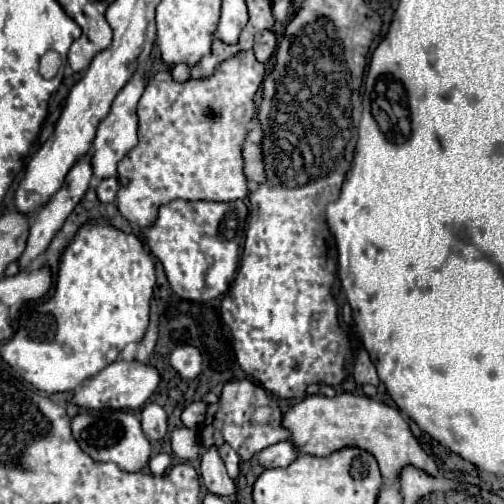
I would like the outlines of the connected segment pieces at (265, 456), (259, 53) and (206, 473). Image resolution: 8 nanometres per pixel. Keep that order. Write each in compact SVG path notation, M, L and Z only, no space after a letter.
M291 441L275 443L259 453L259 461L263 467L287 467L297 457L299 451L295 451L295 445Z
M265 29L265 31L259 31L259 35L255 35L255 57L261 61L261 63L267 63L271 59L271 55L275 53L277 49L277 37L273 31Z
M215 445L203 447L201 451L201 477L205 487L221 497L229 497L235 493L235 483L227 475L223 467L223 459L219 459L219 451Z

